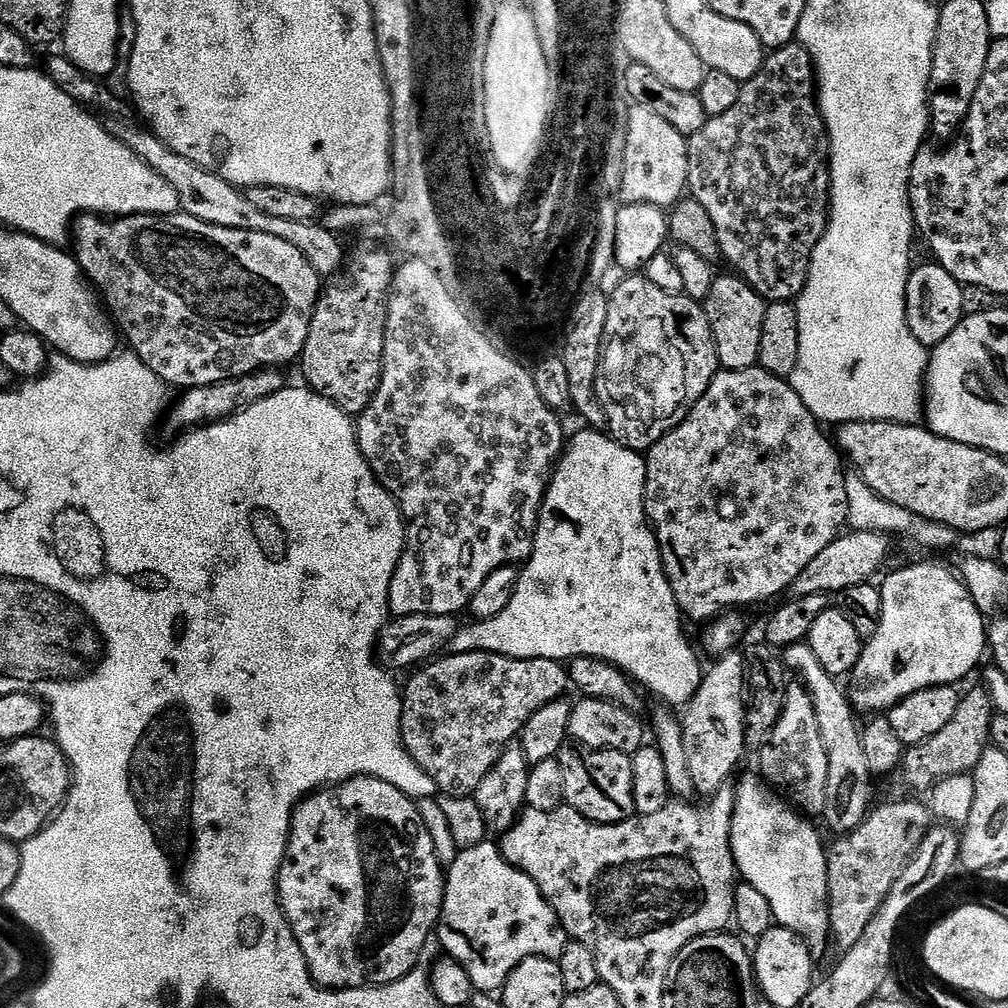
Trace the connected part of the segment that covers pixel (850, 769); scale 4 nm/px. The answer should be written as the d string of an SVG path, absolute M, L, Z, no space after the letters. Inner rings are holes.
M806 642L795 644L783 649L782 659L785 668L789 673L798 675L799 683L804 685L804 689L814 698L814 714L818 714L818 730L822 734L822 746L826 746L826 758L828 759L828 797L824 807L823 823L826 822L836 831L836 834L852 832L868 816L873 807L872 783L874 777L870 766L866 766L866 753L862 750L862 738L860 737L861 725L856 724L857 709L852 707L852 702L847 691L840 689L841 681L837 677L826 674L822 662L818 662L818 657L814 655L814 650Z

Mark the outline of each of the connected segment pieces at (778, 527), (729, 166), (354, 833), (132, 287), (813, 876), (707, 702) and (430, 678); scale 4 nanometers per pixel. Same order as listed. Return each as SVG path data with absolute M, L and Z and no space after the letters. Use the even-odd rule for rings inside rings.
M759 366L746 370L717 371L710 382L706 394L698 398L698 402L690 410L690 414L670 434L666 434L653 448L646 452L646 486L644 487L644 515L652 531L656 534L656 544L660 548L660 561L664 567L666 578L672 587L674 598L680 604L681 613L692 620L711 622L717 616L729 610L745 610L751 604L764 604L775 596L783 597L792 587L792 583L810 566L810 562L830 542L841 535L842 526L848 521L846 496L846 464L838 451L837 445L828 441L823 432L821 421L798 398L791 383L783 376L770 374Z
M793 42L781 48L769 51L764 57L762 66L754 78L743 81L740 85L738 102L726 110L726 114L718 114L704 123L688 140L688 186L687 191L692 199L706 208L707 214L717 232L718 246L721 257L732 263L731 271L740 279L745 280L750 287L768 302L792 302L799 297L800 292L808 281L808 271L814 250L828 229L830 215L830 145L828 129L824 127L824 118L818 107L818 81L816 65L807 48L799 42Z
M354 776L351 780L343 780L341 784L321 788L303 797L292 810L288 849L284 851L284 861L280 864L280 871L276 873L276 894L284 917L288 919L294 938L308 963L308 973L322 988L343 990L362 988L365 985L393 984L415 971L418 958L422 954L422 945L430 933L437 931L440 907L444 904L445 883L445 869L434 854L434 842L430 842L430 834L422 822L419 807L410 797L402 794L402 790L390 786L390 782L379 780L376 776Z
M84 214L71 225L70 232L74 240L76 236L76 261L102 297L115 327L128 339L134 355L165 385L179 390L201 388L261 370L276 370L284 366L280 364L301 359L322 278L306 262L306 254L283 238L210 226L187 214L119 218Z
M759 775L744 776L740 780L740 785L735 785L736 805L734 806L734 814L732 815L732 857L736 860L736 866L739 875L743 877L747 883L758 886L758 891L770 902L770 910L774 910L774 918L776 924L782 928L789 928L795 932L813 953L819 954L827 944L830 944L830 914L828 913L828 857L826 855L826 844L820 841L820 836L816 833L815 823L809 822L797 809L793 808L779 792L768 787Z
M725 654L715 661L712 669L703 673L700 688L693 694L686 705L682 723L684 741L686 742L686 759L690 762L690 778L694 778L694 786L701 797L711 798L729 783L732 771L740 764L746 753L744 742L744 714L746 711L746 665L743 655Z
M467 652L457 656L444 654L431 662L425 663L423 667L413 671L409 676L412 677L409 678L408 685L405 688L403 685L402 688L400 740L404 744L404 749L410 754L412 761L434 780L441 793L445 792L448 796L471 797L475 794L482 778L486 778L486 774L490 774L494 762L498 762L498 758L504 753L505 748L509 747L519 737L520 732L526 726L526 722L530 722L530 718L534 718L534 714L538 714L538 710L542 710L542 706L561 699L565 695L564 691L569 691L570 688L565 665L559 660L515 660L509 656L499 656L493 652Z

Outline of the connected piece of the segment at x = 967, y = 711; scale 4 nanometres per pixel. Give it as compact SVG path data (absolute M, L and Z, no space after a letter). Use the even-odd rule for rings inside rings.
M983 686L972 688L961 695L958 710L954 710L954 718L934 734L924 744L915 745L916 757L912 760L911 775L917 780L933 777L936 780L945 776L963 776L975 773L978 762L984 751L990 746L990 726L994 709L988 697L988 689Z

